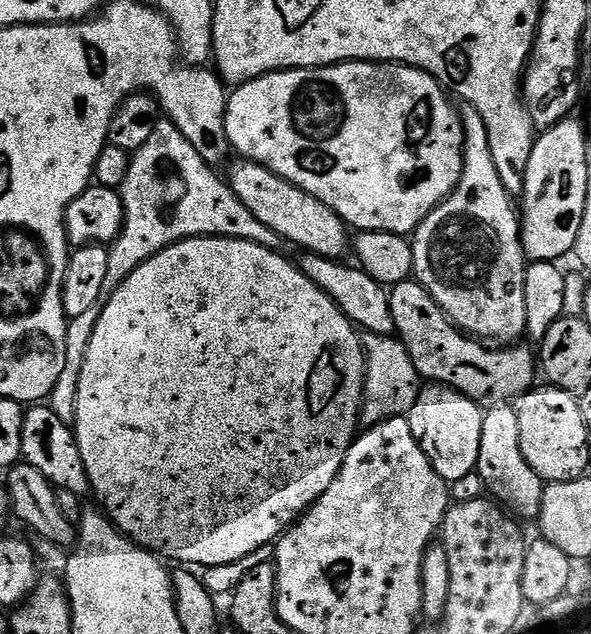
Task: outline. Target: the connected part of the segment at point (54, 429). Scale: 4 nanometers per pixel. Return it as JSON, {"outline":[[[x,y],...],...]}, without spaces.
{"outline":[[[33,403],[25,409],[21,455],[24,464],[35,467],[35,471],[43,471],[43,475],[54,489],[66,489],[80,498],[84,498],[90,492],[87,467],[83,467],[83,455],[77,446],[77,434],[70,426],[63,423],[63,419],[59,419],[59,415],[55,415],[55,411],[49,408],[48,404]]]}

